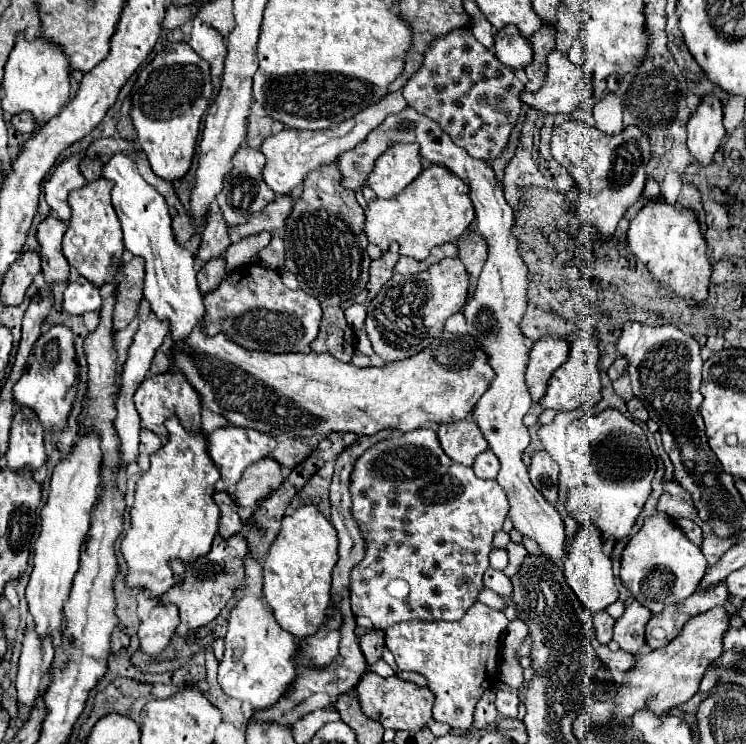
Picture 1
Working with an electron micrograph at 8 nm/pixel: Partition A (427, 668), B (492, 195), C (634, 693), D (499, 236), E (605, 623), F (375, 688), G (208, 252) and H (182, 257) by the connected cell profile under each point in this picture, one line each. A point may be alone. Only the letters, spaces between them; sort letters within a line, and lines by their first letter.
A
B D
C
E
F
G
H

